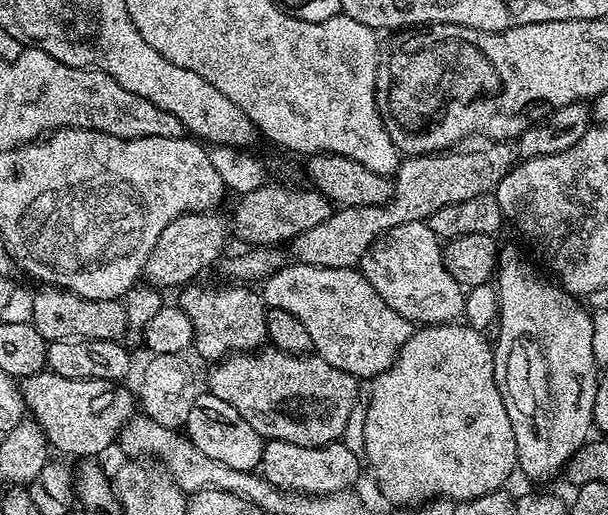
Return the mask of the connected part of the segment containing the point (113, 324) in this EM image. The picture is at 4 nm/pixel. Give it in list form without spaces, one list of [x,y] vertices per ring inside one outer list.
[[[44,287],[32,294],[33,327],[44,341],[119,341],[127,335],[127,311],[120,301],[86,299],[59,287]]]

